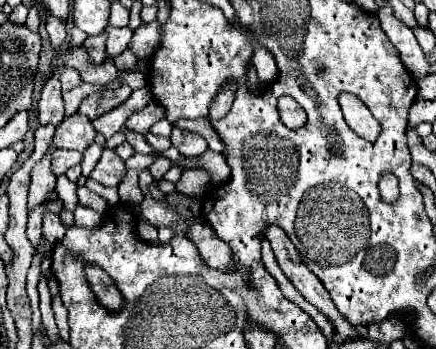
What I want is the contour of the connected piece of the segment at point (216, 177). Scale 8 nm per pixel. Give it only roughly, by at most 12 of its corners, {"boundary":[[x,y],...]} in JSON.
{"boundary":[[207,149],[197,159],[181,157],[181,169],[209,171],[213,185],[231,173],[221,153]]}

